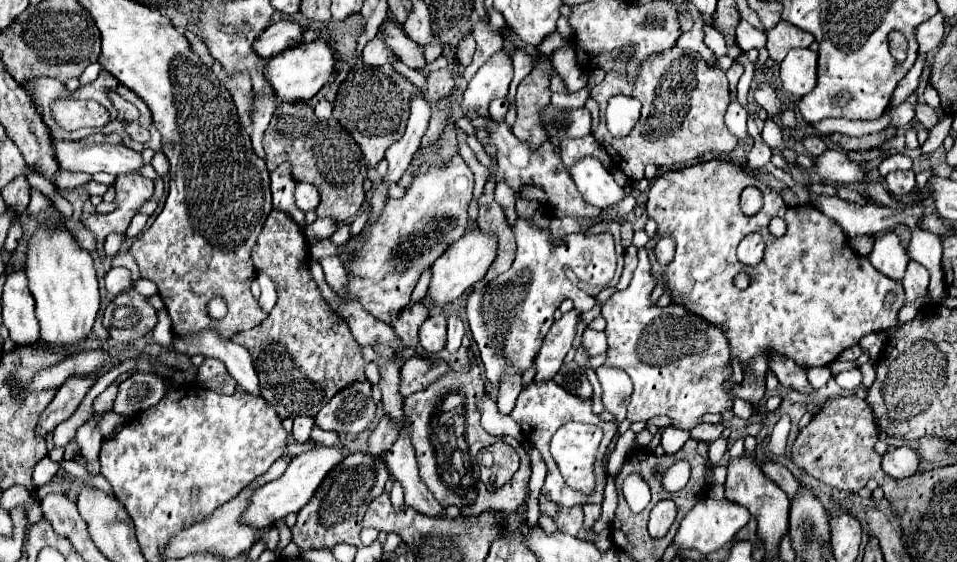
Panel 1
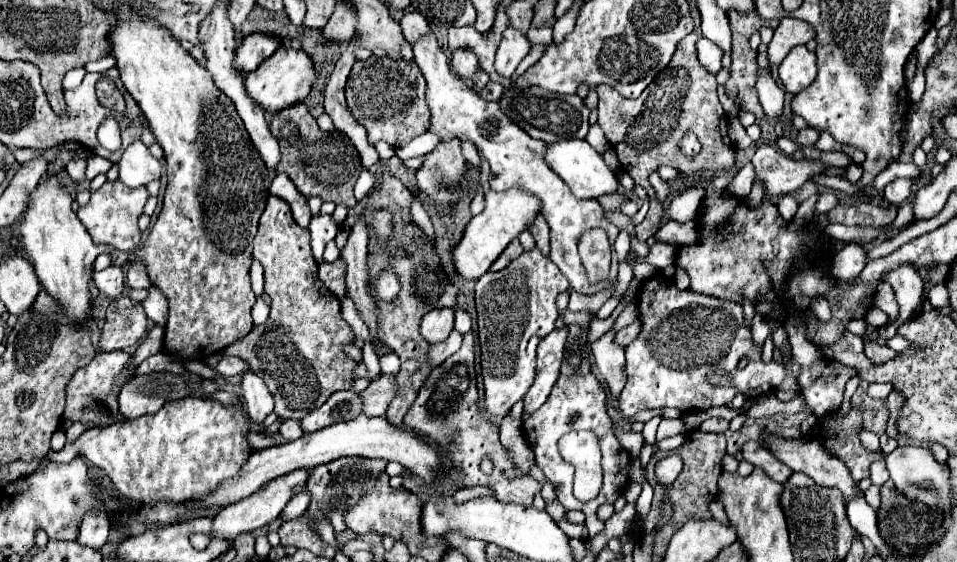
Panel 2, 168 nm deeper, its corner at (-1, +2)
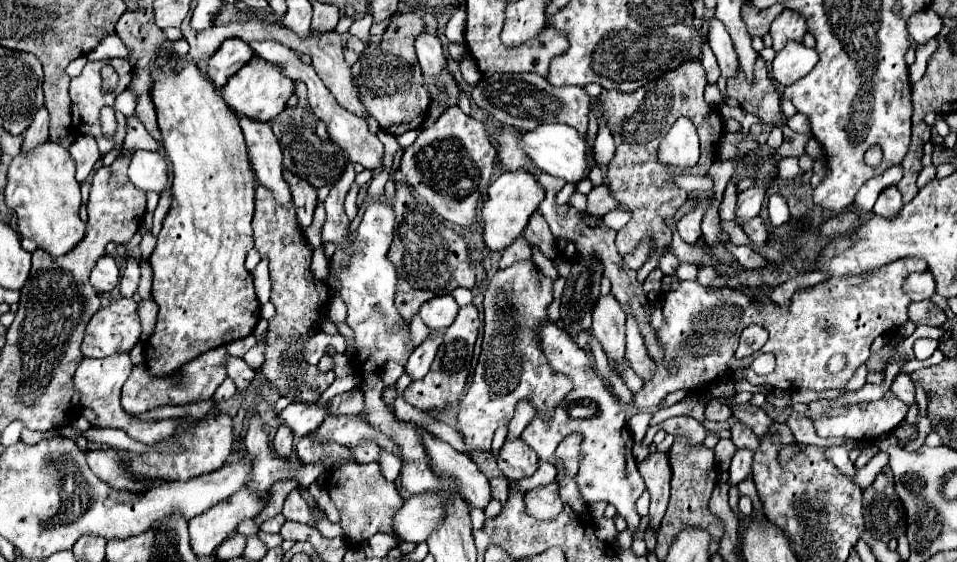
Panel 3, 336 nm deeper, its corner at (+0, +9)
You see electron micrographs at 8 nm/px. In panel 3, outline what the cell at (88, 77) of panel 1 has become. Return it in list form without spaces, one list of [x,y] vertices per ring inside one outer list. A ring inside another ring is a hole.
[[[109,35],[105,37],[89,55],[89,61],[107,61],[113,57],[127,57],[127,47],[121,43],[121,39],[117,35]]]

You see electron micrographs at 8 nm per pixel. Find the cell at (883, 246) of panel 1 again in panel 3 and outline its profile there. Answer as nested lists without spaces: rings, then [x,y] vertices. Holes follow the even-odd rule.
[[[929,271],[913,273],[909,279],[905,279],[905,293],[911,301],[925,301],[931,299],[935,293],[935,279],[929,275]]]

